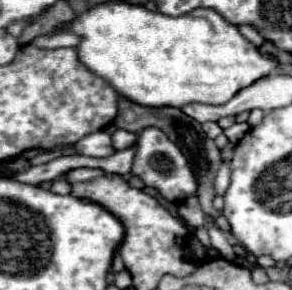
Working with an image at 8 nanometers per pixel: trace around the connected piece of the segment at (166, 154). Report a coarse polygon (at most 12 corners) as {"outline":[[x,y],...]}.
{"outline":[[140,131],[132,173],[172,203],[196,193],[182,151]]}

